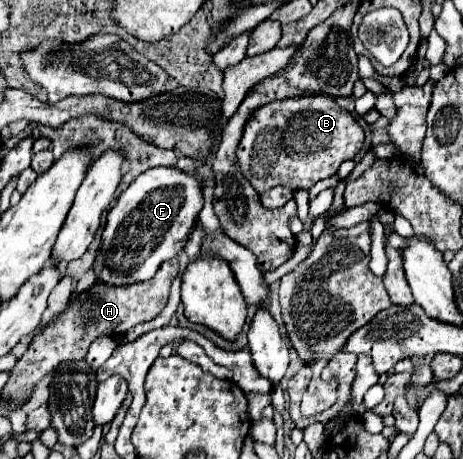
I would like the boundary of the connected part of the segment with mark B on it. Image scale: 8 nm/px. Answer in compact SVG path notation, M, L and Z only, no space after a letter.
M304 95L274 101L254 111L238 145L238 161L258 193L276 185L310 189L316 181L336 173L342 161L354 159L364 145L364 129L352 113L328 95Z

